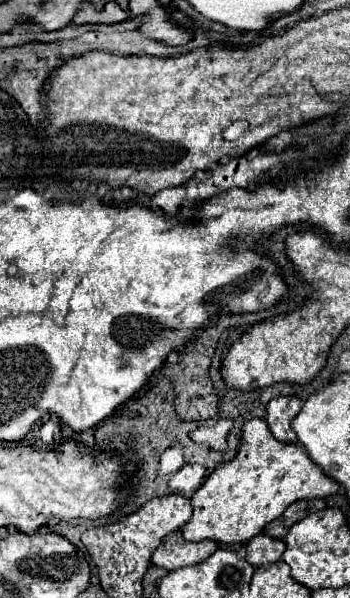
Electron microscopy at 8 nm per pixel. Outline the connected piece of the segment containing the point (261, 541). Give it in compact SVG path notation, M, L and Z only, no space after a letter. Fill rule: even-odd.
M257 535L253 537L247 545L247 561L253 567L263 567L263 565L271 565L275 561L281 559L283 551L285 551L285 543L279 539L271 539L267 535Z

